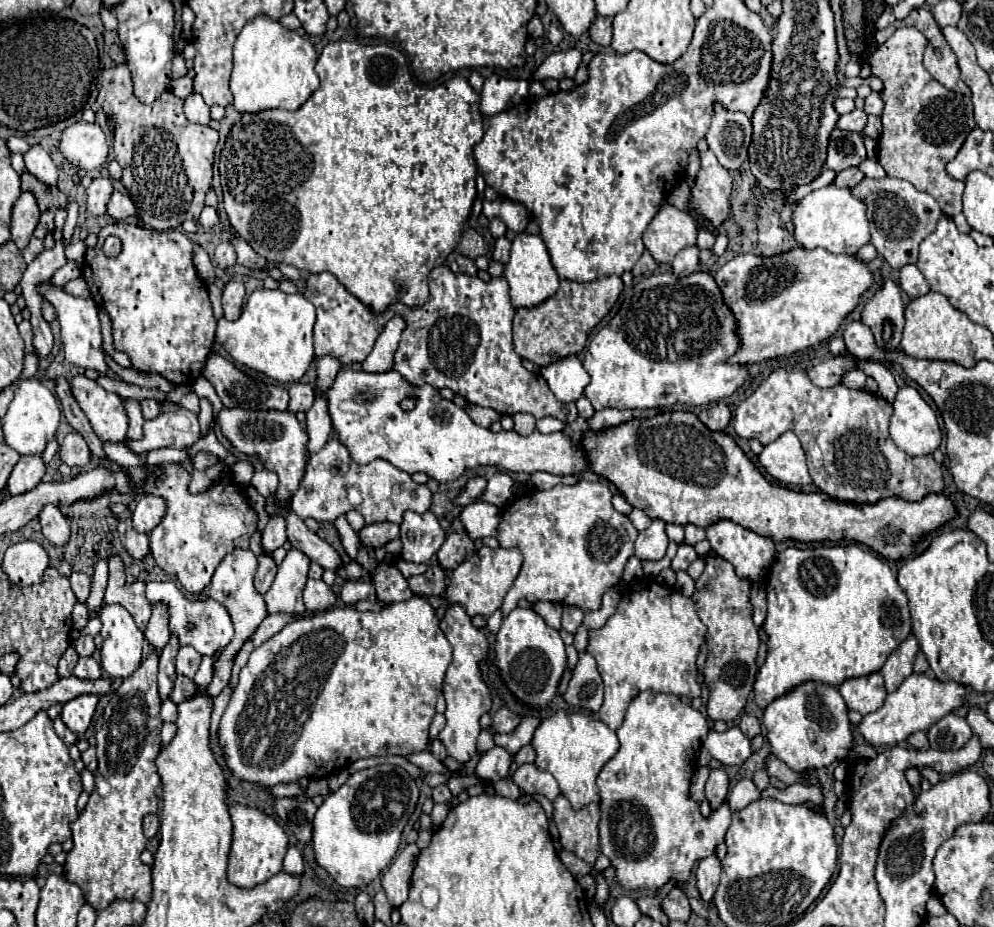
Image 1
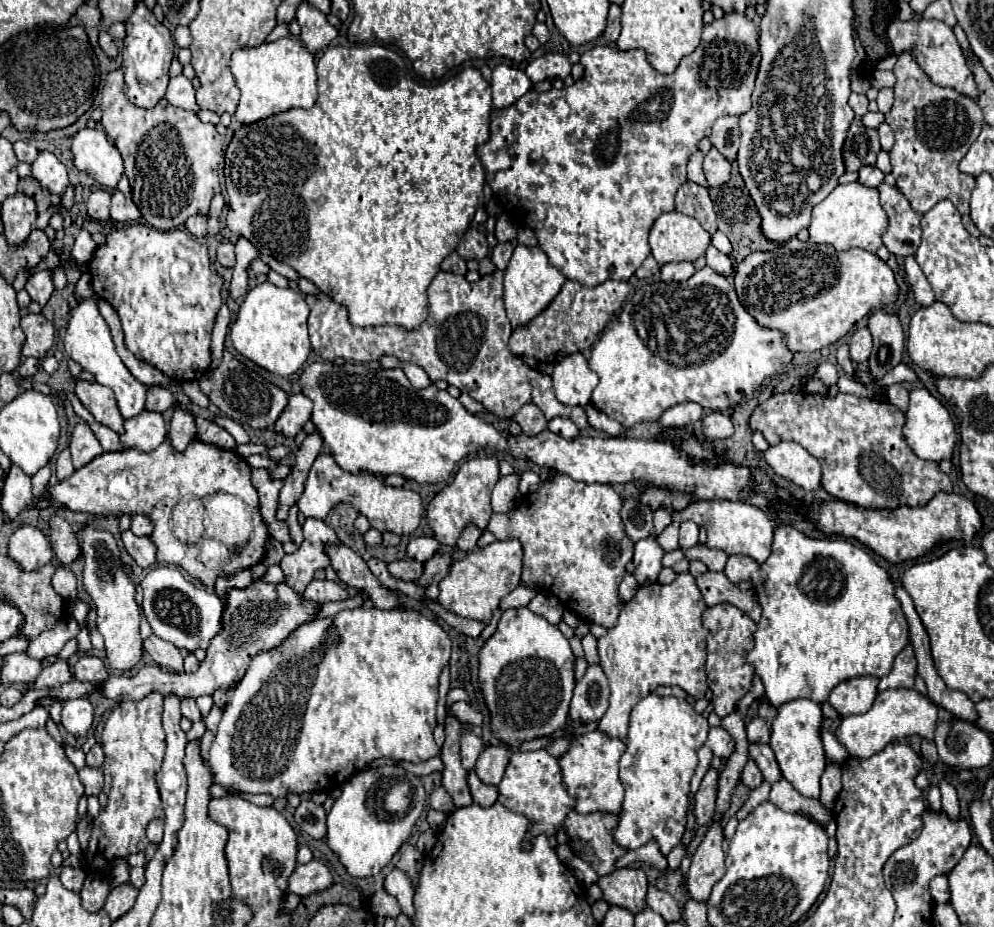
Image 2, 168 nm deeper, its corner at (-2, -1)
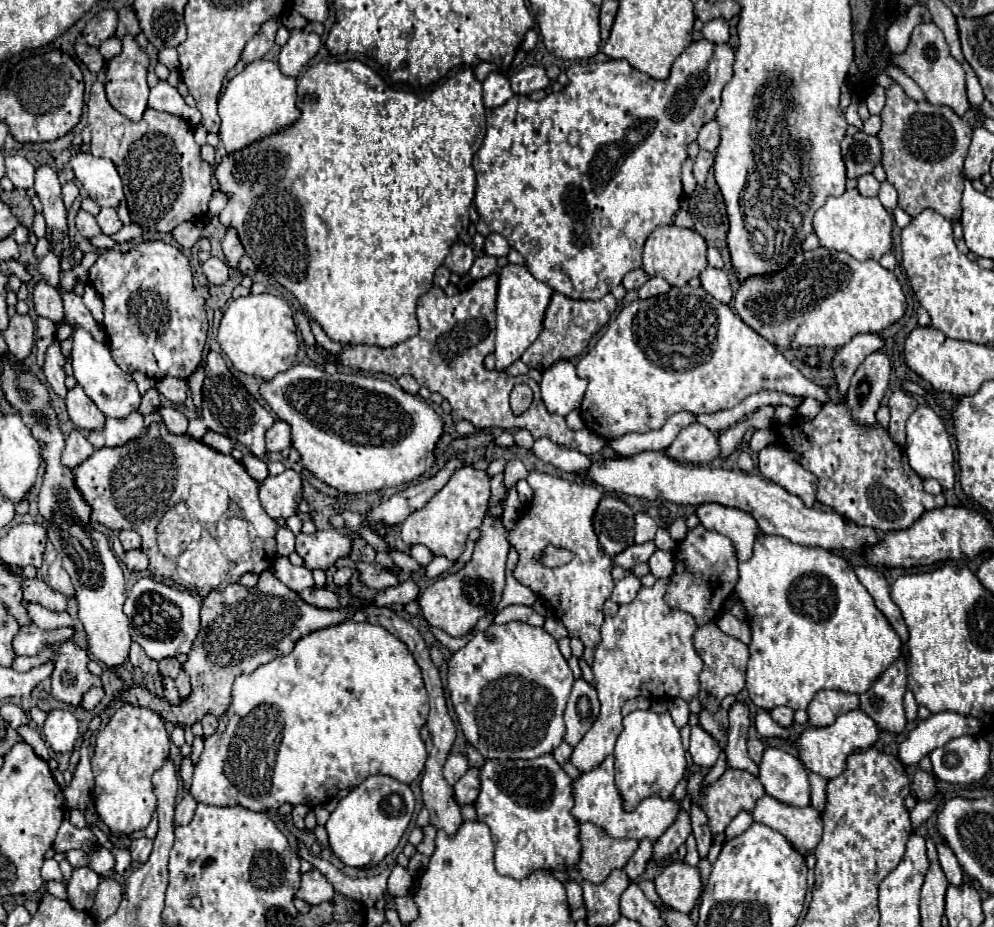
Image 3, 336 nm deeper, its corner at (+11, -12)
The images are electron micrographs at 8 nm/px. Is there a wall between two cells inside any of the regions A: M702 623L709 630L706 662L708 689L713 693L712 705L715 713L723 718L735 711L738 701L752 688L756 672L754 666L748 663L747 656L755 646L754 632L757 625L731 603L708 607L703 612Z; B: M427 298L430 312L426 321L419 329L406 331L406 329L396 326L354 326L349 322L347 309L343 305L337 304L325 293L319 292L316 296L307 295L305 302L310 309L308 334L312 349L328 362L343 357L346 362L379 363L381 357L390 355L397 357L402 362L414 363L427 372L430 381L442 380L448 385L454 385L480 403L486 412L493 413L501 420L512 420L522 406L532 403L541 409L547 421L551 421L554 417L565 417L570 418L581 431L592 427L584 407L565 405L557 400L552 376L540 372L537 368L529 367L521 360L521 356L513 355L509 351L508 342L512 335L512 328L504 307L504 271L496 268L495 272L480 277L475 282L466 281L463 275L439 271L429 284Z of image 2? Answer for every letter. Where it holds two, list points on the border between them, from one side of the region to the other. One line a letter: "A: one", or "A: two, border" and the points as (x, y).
A: one
B: one

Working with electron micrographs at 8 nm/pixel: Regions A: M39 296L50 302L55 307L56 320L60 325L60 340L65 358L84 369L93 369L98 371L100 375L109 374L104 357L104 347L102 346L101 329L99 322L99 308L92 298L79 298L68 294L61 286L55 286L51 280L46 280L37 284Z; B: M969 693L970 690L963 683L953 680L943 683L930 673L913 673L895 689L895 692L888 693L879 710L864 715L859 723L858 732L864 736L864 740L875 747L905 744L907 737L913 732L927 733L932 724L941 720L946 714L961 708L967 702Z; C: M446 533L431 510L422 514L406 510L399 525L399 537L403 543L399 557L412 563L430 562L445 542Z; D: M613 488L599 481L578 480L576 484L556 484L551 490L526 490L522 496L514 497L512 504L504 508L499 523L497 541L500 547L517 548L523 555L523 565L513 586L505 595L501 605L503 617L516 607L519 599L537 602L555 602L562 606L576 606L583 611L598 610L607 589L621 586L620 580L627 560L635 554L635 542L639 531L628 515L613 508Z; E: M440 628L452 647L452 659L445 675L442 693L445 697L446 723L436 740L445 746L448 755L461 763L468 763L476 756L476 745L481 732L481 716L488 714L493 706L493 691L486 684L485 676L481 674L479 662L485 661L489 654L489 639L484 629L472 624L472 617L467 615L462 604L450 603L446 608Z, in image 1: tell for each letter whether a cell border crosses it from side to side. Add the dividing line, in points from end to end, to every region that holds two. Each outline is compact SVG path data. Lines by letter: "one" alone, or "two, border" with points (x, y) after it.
A: one
B: one
C: one
D: one
E: one

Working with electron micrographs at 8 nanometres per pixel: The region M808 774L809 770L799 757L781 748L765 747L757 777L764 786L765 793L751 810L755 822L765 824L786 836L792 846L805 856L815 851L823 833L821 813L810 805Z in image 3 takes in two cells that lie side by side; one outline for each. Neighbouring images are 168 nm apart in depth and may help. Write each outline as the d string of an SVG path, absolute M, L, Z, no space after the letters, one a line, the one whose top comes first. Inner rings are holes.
M765 747L759 763L758 779L765 794L790 804L810 805L809 770L799 757L777 747Z
M764 793L764 796L756 801L751 814L755 822L765 824L786 836L802 855L814 852L821 840L823 833L821 813L812 808L812 805L791 806Z

